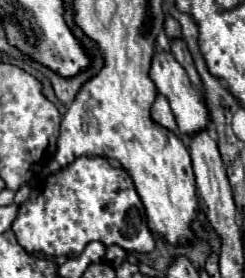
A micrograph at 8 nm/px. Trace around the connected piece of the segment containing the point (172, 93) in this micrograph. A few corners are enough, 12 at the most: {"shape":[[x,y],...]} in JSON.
{"shape":[[155,50],[149,78],[181,134],[207,126],[201,92],[171,52]]}

